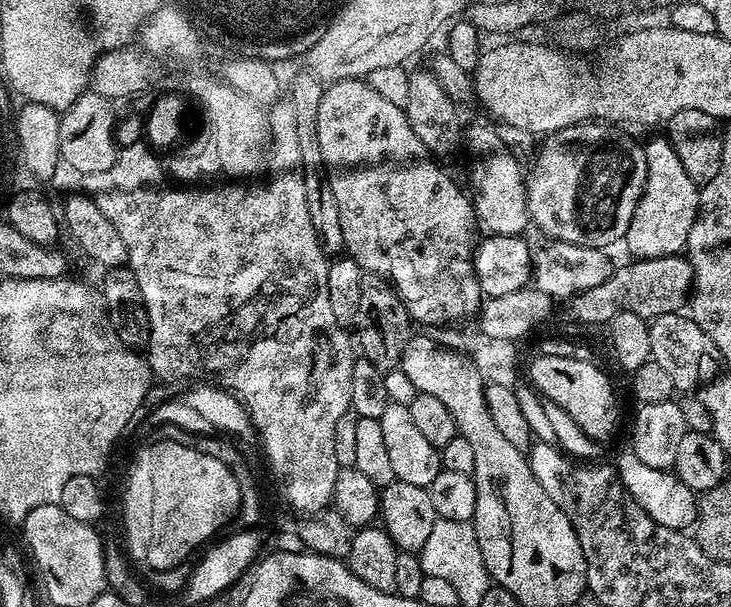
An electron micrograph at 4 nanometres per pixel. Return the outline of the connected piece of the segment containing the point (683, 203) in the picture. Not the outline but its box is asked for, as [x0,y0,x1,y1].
[623,138,700,260]

